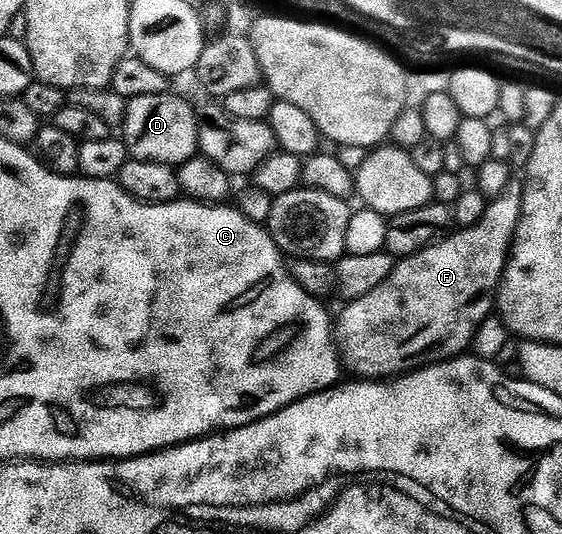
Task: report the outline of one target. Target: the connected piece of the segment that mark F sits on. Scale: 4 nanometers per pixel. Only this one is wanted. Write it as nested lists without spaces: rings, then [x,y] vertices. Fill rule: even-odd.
[[[463,190],[453,200],[452,219],[455,224],[458,222],[462,227],[470,227],[467,231],[443,243],[438,241],[424,247],[416,255],[405,256],[395,266],[390,278],[378,288],[345,304],[334,327],[336,345],[345,370],[347,367],[354,377],[362,381],[385,381],[423,366],[424,361],[457,357],[471,346],[476,330],[492,307],[491,300],[489,303],[482,294],[502,278],[514,230],[518,228],[514,215],[522,215],[522,194],[519,191],[499,190],[496,197],[498,199],[492,200],[486,207],[486,199],[480,192]]]

